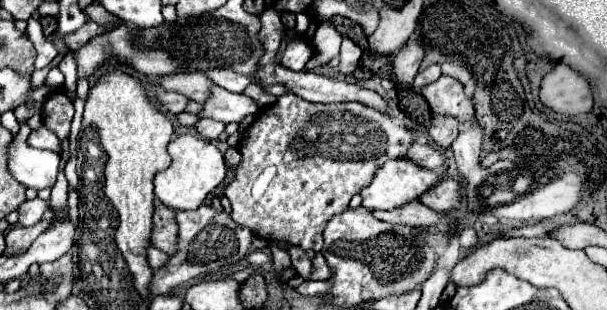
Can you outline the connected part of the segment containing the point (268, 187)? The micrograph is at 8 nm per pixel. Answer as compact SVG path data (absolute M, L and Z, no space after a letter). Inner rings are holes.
M283 94L269 110L259 110L253 126L241 134L239 152L243 154L243 160L235 172L235 180L225 188L225 196L231 202L231 216L237 224L251 228L255 236L265 242L287 240L303 250L321 252L323 230L329 218L345 210L345 204L373 182L375 172L387 160L407 158L411 144L413 132L409 128L393 124L391 116L359 102L315 104L297 94Z

